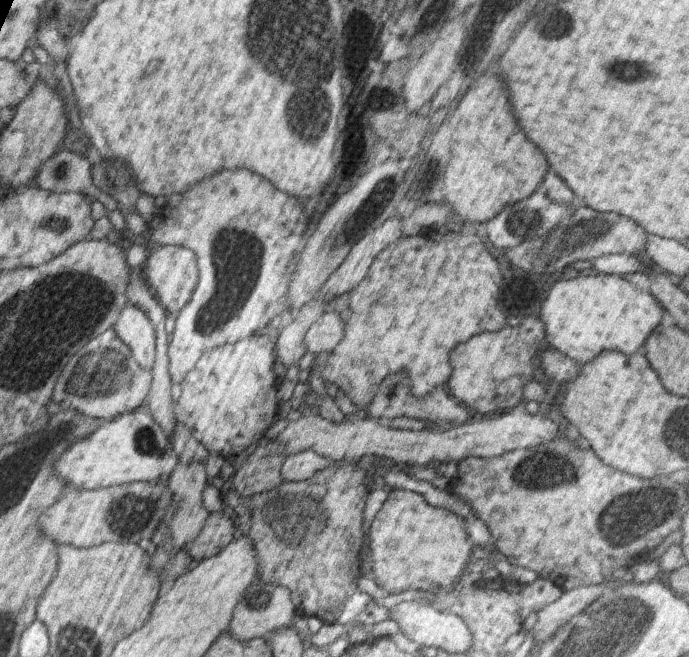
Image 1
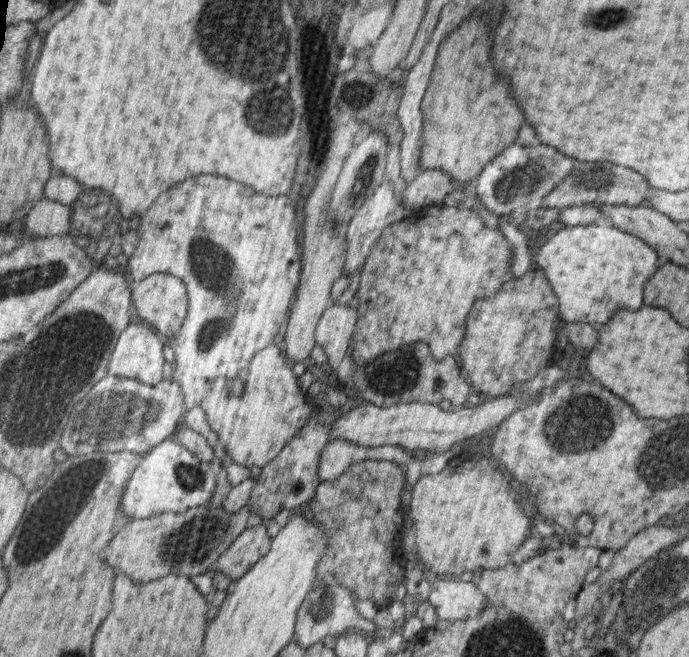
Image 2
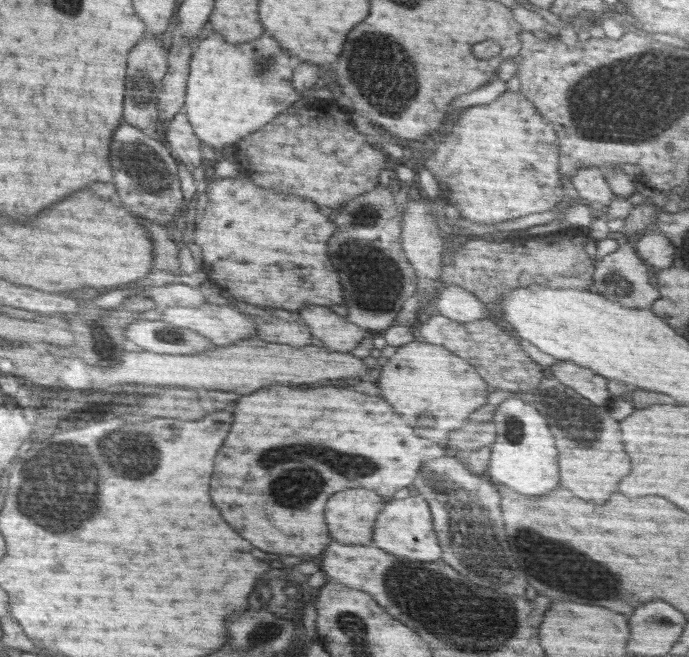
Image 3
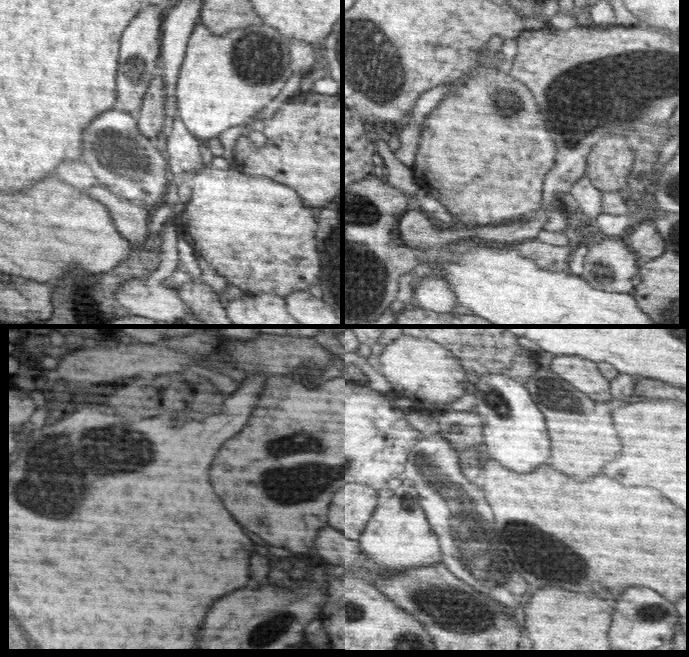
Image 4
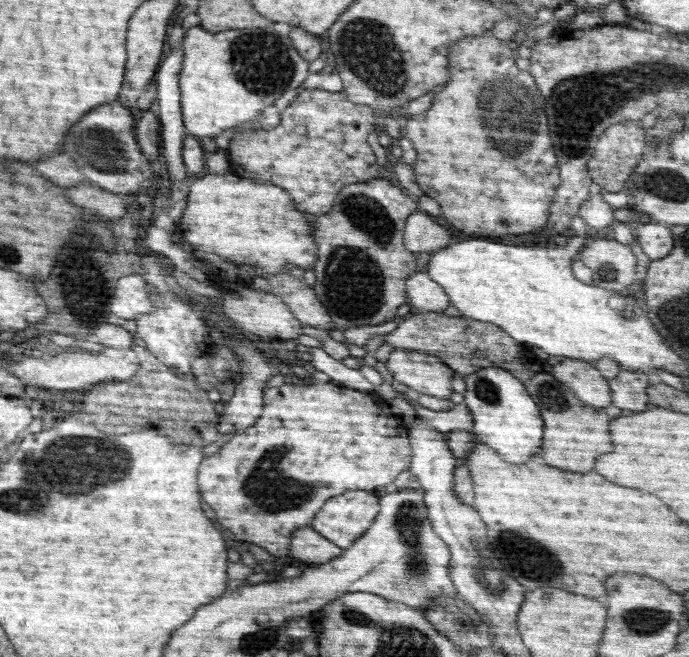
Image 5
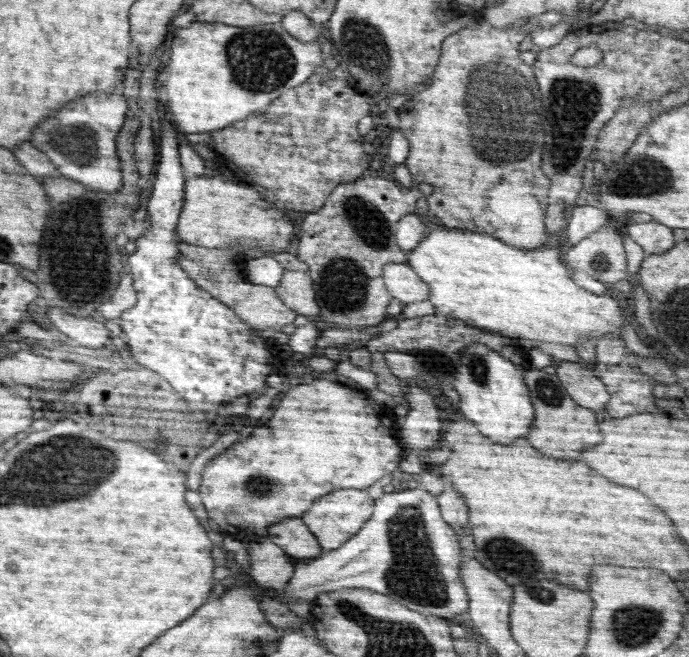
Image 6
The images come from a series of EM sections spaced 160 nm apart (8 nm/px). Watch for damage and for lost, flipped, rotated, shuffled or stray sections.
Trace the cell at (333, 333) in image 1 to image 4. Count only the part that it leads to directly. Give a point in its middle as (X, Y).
(309, 310)

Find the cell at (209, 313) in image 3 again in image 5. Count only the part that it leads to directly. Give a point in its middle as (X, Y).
(132, 300)

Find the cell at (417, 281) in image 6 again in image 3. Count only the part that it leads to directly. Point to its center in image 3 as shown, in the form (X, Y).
(458, 304)

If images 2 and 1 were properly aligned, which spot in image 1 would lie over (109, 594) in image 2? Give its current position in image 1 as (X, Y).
(66, 548)

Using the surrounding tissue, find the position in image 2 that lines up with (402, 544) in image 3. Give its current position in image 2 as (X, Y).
(122, 340)

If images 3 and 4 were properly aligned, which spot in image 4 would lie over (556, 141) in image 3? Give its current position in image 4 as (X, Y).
(546, 136)

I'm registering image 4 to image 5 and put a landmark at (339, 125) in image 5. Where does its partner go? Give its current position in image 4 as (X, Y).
(334, 120)

